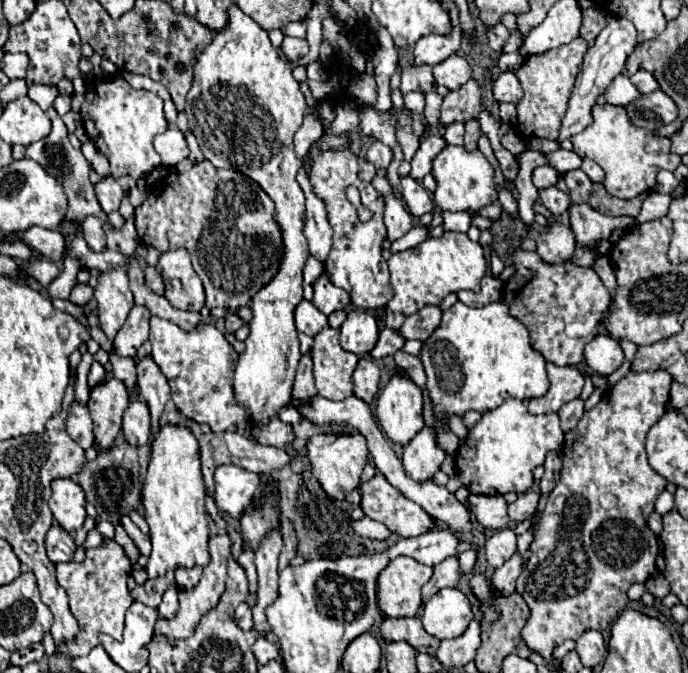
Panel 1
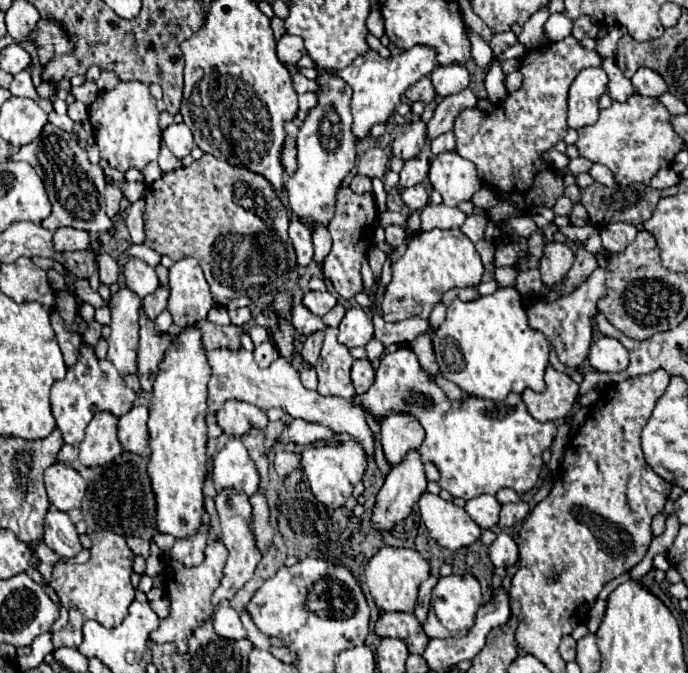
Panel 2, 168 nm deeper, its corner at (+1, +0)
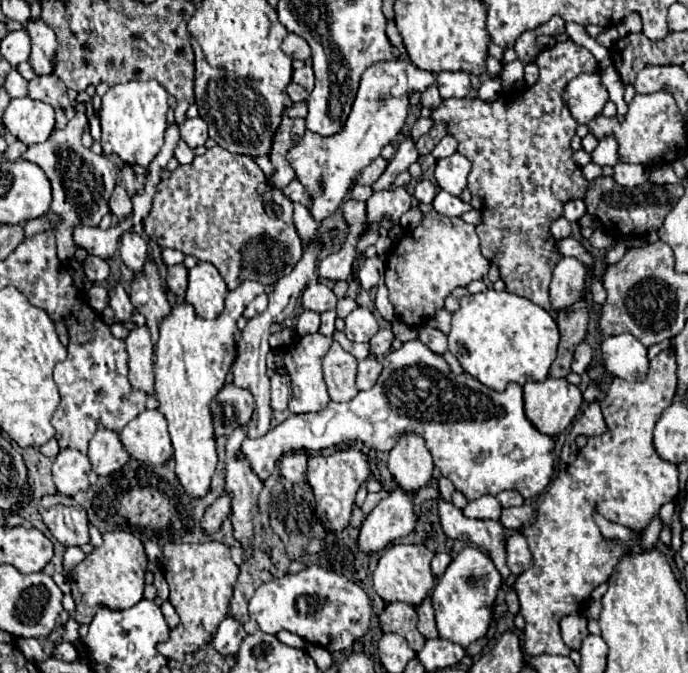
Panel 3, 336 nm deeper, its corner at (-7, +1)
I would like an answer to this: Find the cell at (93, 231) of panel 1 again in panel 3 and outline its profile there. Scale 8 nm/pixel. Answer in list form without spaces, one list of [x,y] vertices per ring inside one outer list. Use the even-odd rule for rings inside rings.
[[[121,281],[113,283],[113,291],[111,291],[111,297],[109,297],[109,305],[113,307],[115,317],[117,317],[119,323],[123,323],[123,321],[129,319],[129,315],[131,315],[131,311],[133,311],[133,305],[131,305],[129,295],[125,293]]]

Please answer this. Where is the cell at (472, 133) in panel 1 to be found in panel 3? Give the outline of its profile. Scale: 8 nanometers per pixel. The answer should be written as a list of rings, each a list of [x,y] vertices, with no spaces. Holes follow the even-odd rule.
[[[573,41],[557,43],[551,49],[543,49],[537,55],[535,63],[539,67],[539,81],[523,93],[513,95],[507,103],[503,103],[503,97],[491,103],[481,99],[443,99],[443,103],[433,109],[431,119],[445,121],[449,125],[449,133],[459,143],[459,153],[473,163],[473,169],[469,173],[469,191],[471,195],[479,195],[485,203],[483,221],[475,227],[481,239],[483,255],[501,269],[501,279],[505,281],[509,293],[521,295],[549,311],[551,271],[561,259],[561,255],[555,251],[555,239],[549,233],[549,223],[563,215],[563,205],[567,201],[581,199],[589,185],[581,175],[581,169],[571,161],[571,139],[575,135],[577,121],[565,107],[563,91],[569,79],[575,79],[581,73],[597,73],[599,63],[595,61],[591,51]],[[525,265],[531,269],[521,273],[519,267]]]

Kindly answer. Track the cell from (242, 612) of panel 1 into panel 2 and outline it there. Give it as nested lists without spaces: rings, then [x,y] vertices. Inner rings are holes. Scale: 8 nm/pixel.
[[[219,606],[215,610],[215,620],[213,620],[215,634],[227,640],[241,640],[247,636],[239,614],[231,606]]]

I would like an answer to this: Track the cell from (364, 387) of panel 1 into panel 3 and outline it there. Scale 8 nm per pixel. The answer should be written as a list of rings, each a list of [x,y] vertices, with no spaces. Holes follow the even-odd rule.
[[[367,357],[359,361],[359,373],[357,373],[357,389],[367,391],[375,385],[377,377],[381,375],[381,363],[375,357]]]

